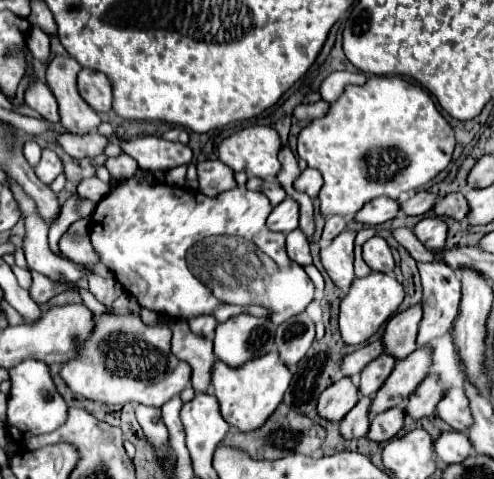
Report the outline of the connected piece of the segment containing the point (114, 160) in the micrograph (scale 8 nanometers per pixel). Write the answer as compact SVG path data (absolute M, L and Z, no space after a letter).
M124 153L124 155L118 155L118 157L108 157L106 169L108 169L118 181L124 181L124 179L130 179L130 177L138 171L138 165L134 163L132 157L128 157L128 155Z

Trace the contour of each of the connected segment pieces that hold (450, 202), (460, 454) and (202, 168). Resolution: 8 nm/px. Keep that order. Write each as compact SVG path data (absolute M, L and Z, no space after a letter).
M448 193L436 201L432 211L438 217L454 217L456 221L460 221L468 213L468 203L466 203L462 193Z
M446 431L434 439L434 451L444 463L462 463L472 453L472 443L462 431Z
M214 159L214 161L202 161L196 165L198 169L198 183L200 183L200 191L208 197L214 197L222 191L228 191L232 187L236 187L234 181L234 171L228 169L228 165L224 165L222 161Z

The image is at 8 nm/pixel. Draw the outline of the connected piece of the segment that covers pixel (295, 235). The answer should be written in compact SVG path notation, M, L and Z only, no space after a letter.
M294 229L292 233L286 235L286 251L288 257L294 259L300 265L310 265L312 257L310 257L310 245L304 237L304 233L300 229Z

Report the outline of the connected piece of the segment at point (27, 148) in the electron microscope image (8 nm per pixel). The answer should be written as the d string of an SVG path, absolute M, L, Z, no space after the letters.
M26 142L23 147L23 154L32 167L36 167L41 158L42 149L36 142Z

